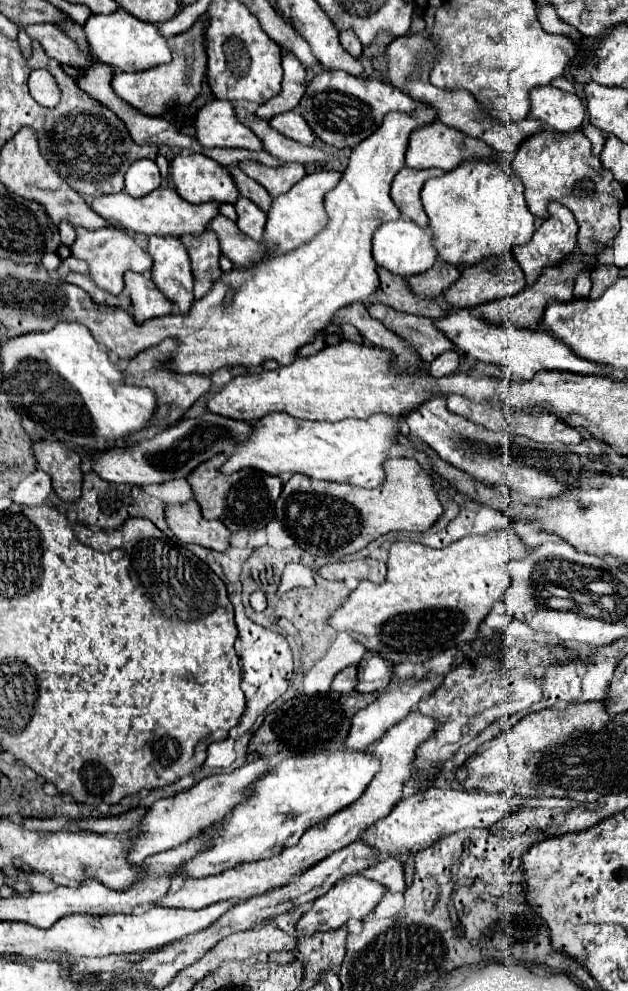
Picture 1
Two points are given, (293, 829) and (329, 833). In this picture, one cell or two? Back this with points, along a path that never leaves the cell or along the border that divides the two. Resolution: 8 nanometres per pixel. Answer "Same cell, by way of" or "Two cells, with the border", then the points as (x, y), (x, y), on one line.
Two cells, with the border (287, 848), (295, 846), (306, 830), (318, 828), (319, 825), (323, 825), (325, 821), (336, 815)

